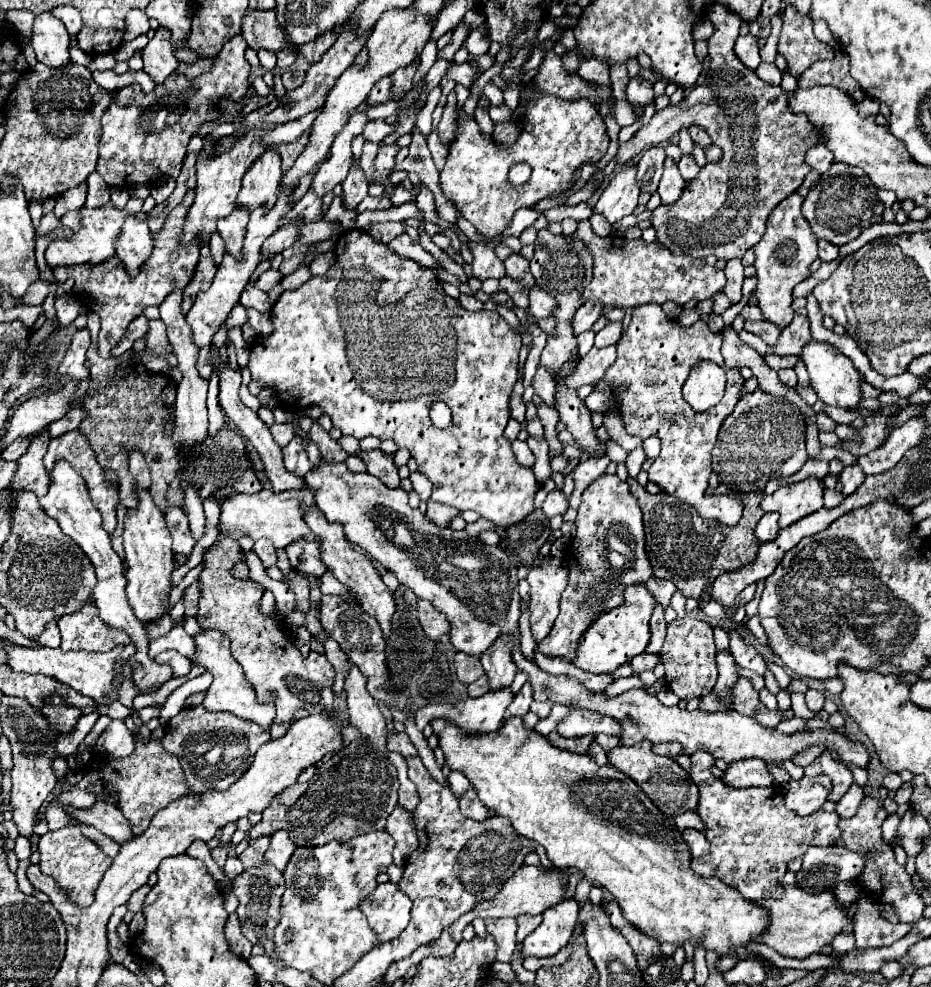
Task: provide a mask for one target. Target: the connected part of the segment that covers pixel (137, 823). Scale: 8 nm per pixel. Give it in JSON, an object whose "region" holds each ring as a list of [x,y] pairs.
{"region":[[[138,740],[134,752],[126,758],[100,758],[100,770],[104,772],[104,784],[114,786],[120,794],[118,808],[130,820],[134,836],[140,836],[148,828],[158,810],[188,792],[178,758],[164,752],[160,740],[150,740],[148,744]]]}

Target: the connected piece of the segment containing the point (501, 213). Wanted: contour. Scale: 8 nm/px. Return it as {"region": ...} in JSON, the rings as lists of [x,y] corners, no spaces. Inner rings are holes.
{"region":[[[532,92],[530,96],[524,96],[524,118],[522,118],[522,132],[514,146],[500,148],[498,142],[492,140],[492,136],[482,134],[480,126],[476,124],[474,116],[460,114],[460,108],[456,108],[456,136],[450,142],[450,154],[446,158],[446,166],[440,172],[440,186],[442,194],[448,202],[452,202],[463,216],[474,225],[476,230],[485,238],[500,238],[502,232],[510,226],[512,216],[518,208],[524,206],[536,206],[544,198],[558,198],[566,190],[570,190],[576,182],[574,174],[580,170],[582,164],[596,164],[606,154],[606,126],[602,116],[598,114],[596,106],[590,104],[590,100],[564,100],[558,96],[548,96],[542,92]],[[528,162],[532,168],[532,180],[528,180],[524,186],[512,186],[508,182],[508,170],[518,164]]]}

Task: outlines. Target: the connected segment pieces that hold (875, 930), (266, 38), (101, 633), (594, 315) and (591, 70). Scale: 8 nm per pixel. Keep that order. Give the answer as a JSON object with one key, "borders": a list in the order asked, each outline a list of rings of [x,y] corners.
{"borders":[[[[860,898],[856,906],[856,924],[854,924],[854,938],[856,950],[864,952],[868,948],[882,948],[890,946],[902,936],[906,936],[912,924],[890,924],[880,916],[878,904],[870,898]]],[[[246,10],[242,36],[244,36],[246,44],[254,52],[258,52],[258,50],[272,50],[272,52],[276,52],[276,50],[288,46],[280,26],[276,24],[274,10],[270,10],[270,12]]],[[[84,604],[80,612],[62,616],[58,620],[62,634],[62,650],[88,650],[88,652],[108,652],[120,644],[128,644],[128,636],[118,630],[108,628],[98,612],[96,604]]],[[[588,300],[584,306],[580,306],[578,312],[576,312],[576,316],[574,316],[574,320],[572,320],[574,332],[582,334],[582,332],[590,330],[592,324],[600,318],[602,310],[604,310],[604,304],[600,304],[598,300]]],[[[584,58],[580,68],[578,68],[578,74],[582,78],[598,78],[598,82],[604,82],[610,86],[610,78],[608,78],[608,64],[602,62],[602,60],[596,60],[596,58]]]]}

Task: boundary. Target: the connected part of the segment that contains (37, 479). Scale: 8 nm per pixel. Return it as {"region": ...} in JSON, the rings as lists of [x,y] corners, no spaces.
{"region":[[[42,430],[40,436],[36,436],[28,448],[28,452],[18,458],[18,470],[14,472],[10,484],[6,486],[6,490],[12,490],[14,494],[16,492],[22,492],[22,490],[30,490],[34,492],[38,498],[44,496],[50,488],[50,478],[46,474],[46,468],[42,464],[42,458],[44,458],[44,452],[46,452],[46,446],[48,446],[48,432]]]}

